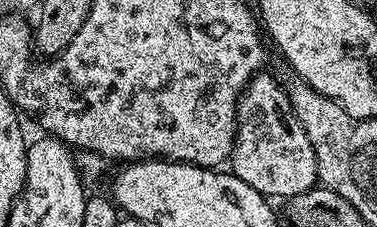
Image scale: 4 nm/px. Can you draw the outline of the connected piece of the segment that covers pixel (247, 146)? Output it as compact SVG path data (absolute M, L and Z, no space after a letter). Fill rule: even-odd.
M266 70L251 76L250 83L238 98L234 148L228 164L233 175L248 182L252 190L267 198L303 196L305 192L314 191L319 183L312 142L308 142L304 126L300 126L300 118L296 118L292 110L285 87L281 83L278 85Z

